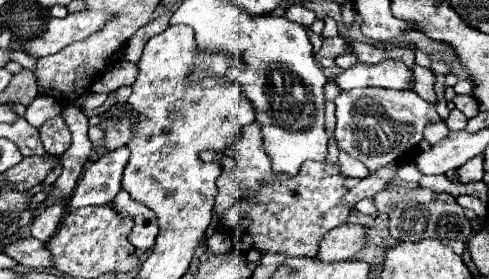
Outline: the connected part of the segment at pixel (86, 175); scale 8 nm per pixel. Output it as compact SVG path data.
M127 146L105 154L103 158L85 166L73 194L67 200L67 210L79 210L83 206L111 204L115 194L121 190L119 176L129 160Z

